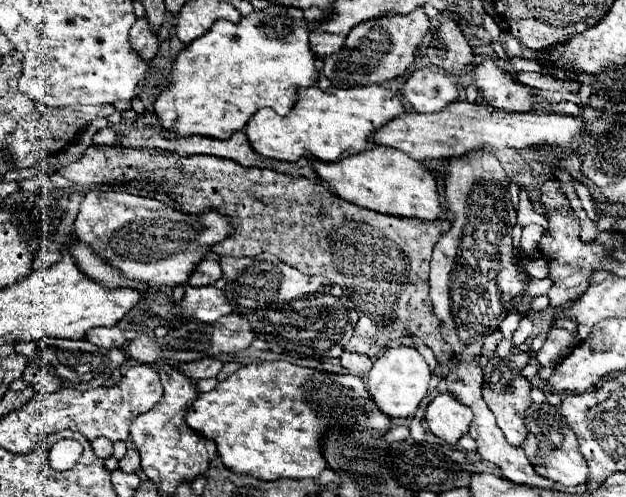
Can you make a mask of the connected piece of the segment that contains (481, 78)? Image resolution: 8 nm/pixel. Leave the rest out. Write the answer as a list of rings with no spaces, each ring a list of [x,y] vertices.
[[[485,61],[475,67],[473,79],[485,101],[501,111],[533,111],[537,105],[533,93],[493,61]]]

